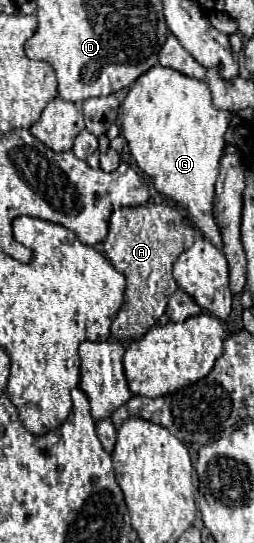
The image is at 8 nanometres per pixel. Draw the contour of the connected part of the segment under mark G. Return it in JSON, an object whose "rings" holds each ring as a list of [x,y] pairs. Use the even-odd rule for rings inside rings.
{"rings":[[[154,65],[130,85],[120,117],[122,135],[138,167],[152,177],[156,191],[188,209],[194,225],[198,225],[204,237],[218,249],[224,245],[212,217],[212,199],[230,117],[232,113],[212,105],[210,87],[204,81],[162,65]]]}

